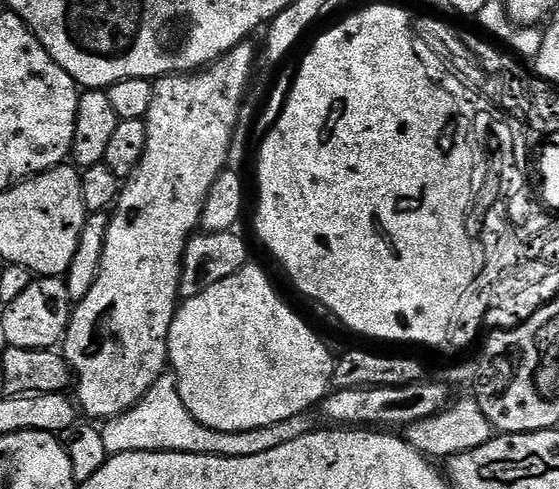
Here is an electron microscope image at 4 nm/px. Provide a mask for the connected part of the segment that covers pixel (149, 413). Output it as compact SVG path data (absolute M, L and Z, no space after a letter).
M170 373L160 375L150 385L148 392L126 413L115 415L100 427L102 445L106 445L109 456L135 451L177 451L191 455L213 455L214 457L255 457L257 453L270 453L286 441L308 435L314 429L313 416L305 413L295 415L278 425L262 425L262 429L245 431L219 431L202 425L186 409L176 388L176 378Z

